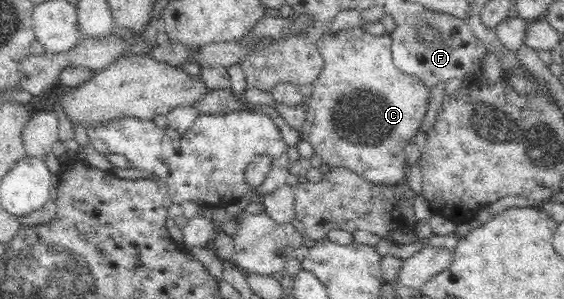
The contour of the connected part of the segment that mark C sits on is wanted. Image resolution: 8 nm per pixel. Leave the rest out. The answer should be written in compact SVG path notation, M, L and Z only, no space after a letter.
M361 26L315 39L323 58L323 68L313 82L313 92L306 99L307 117L302 126L301 140L307 141L320 156L322 163L343 167L357 173L364 181L398 187L403 182L406 146L420 130L430 88L419 78L400 72L391 59L391 35L368 34Z

